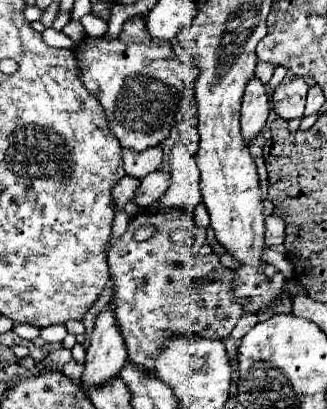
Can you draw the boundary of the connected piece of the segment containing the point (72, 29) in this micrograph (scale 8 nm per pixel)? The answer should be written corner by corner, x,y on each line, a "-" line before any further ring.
68,21
68,23
64,25
62,33
68,35
74,43
80,43
80,41
84,39
84,27
82,27
82,23
78,23
78,21

